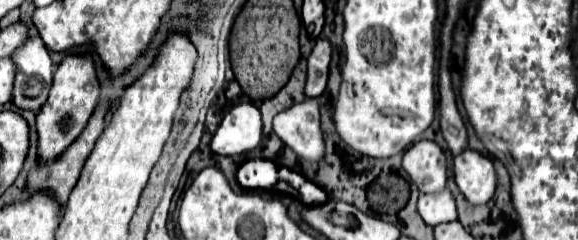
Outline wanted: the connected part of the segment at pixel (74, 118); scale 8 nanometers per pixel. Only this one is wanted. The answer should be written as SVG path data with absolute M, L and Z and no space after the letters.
M67 54L65 60L59 64L57 72L53 74L53 86L49 92L47 102L37 112L37 158L43 164L55 162L65 148L69 148L77 136L87 126L95 104L99 98L99 82L93 60L89 56L71 56Z

